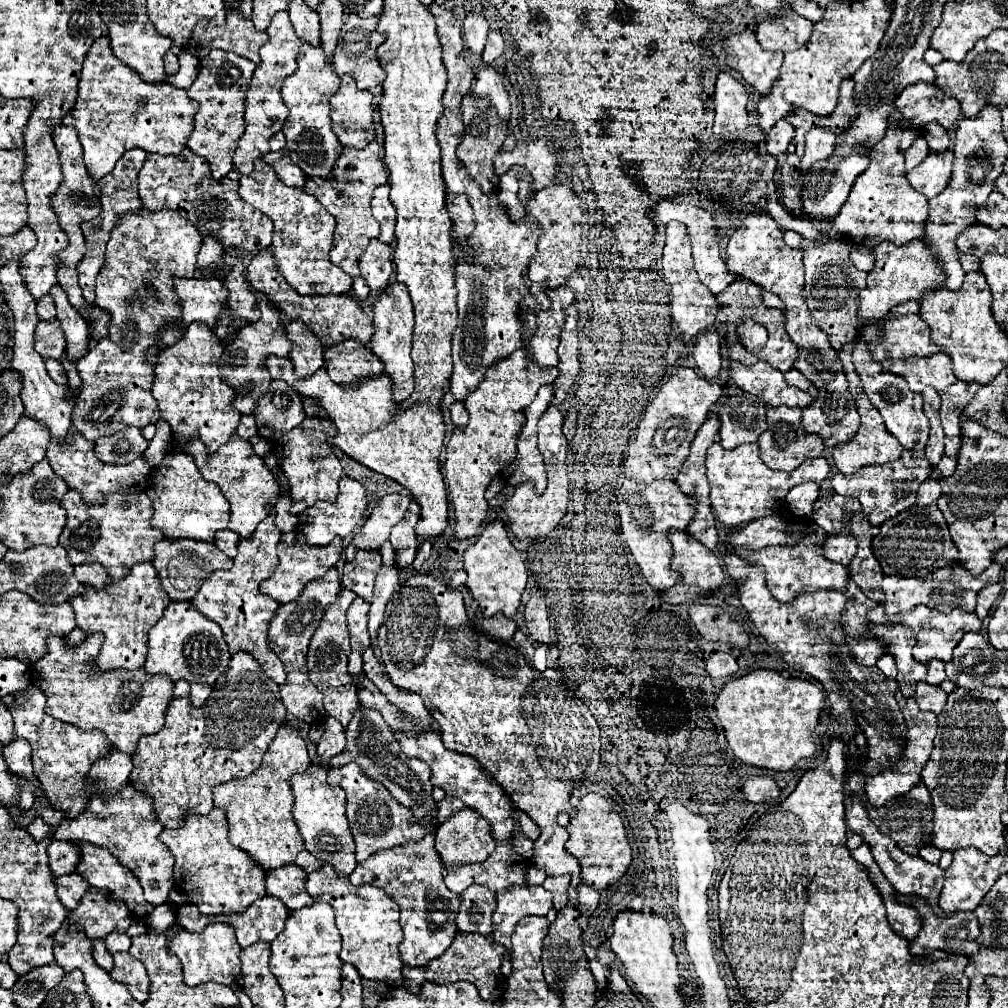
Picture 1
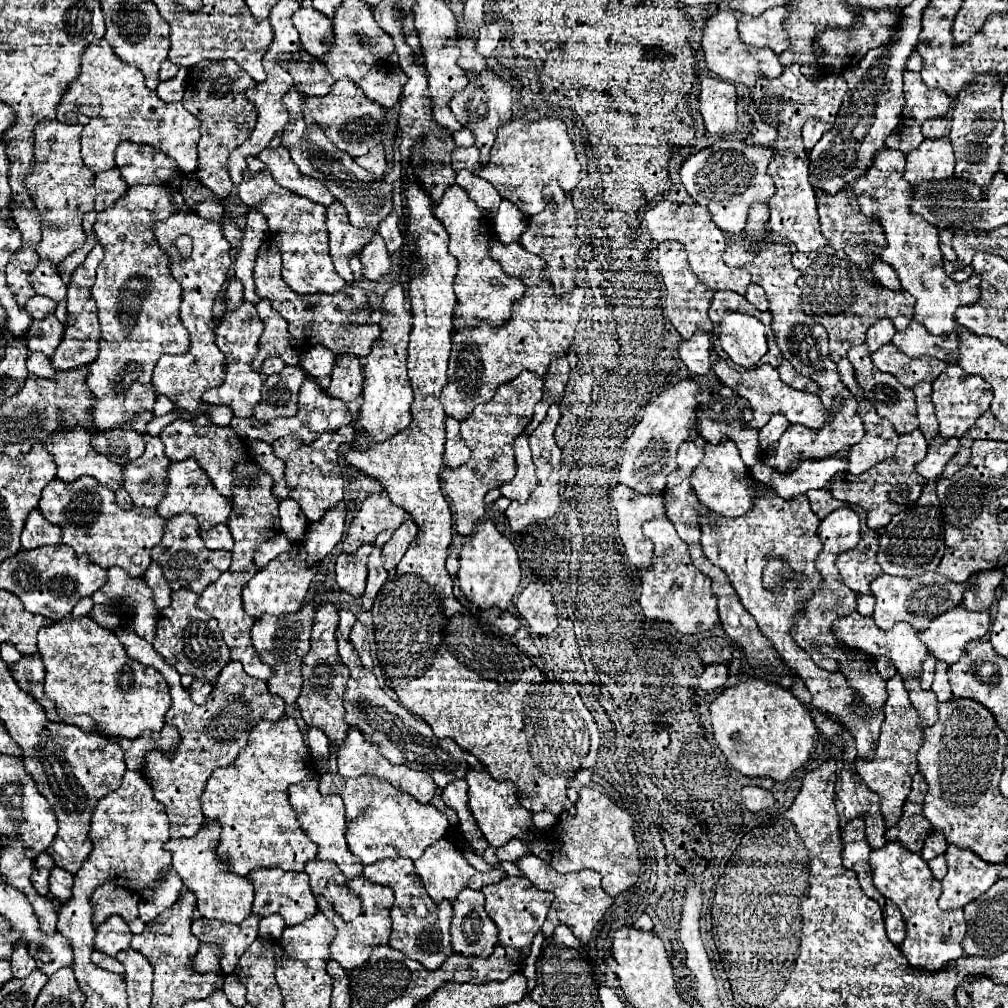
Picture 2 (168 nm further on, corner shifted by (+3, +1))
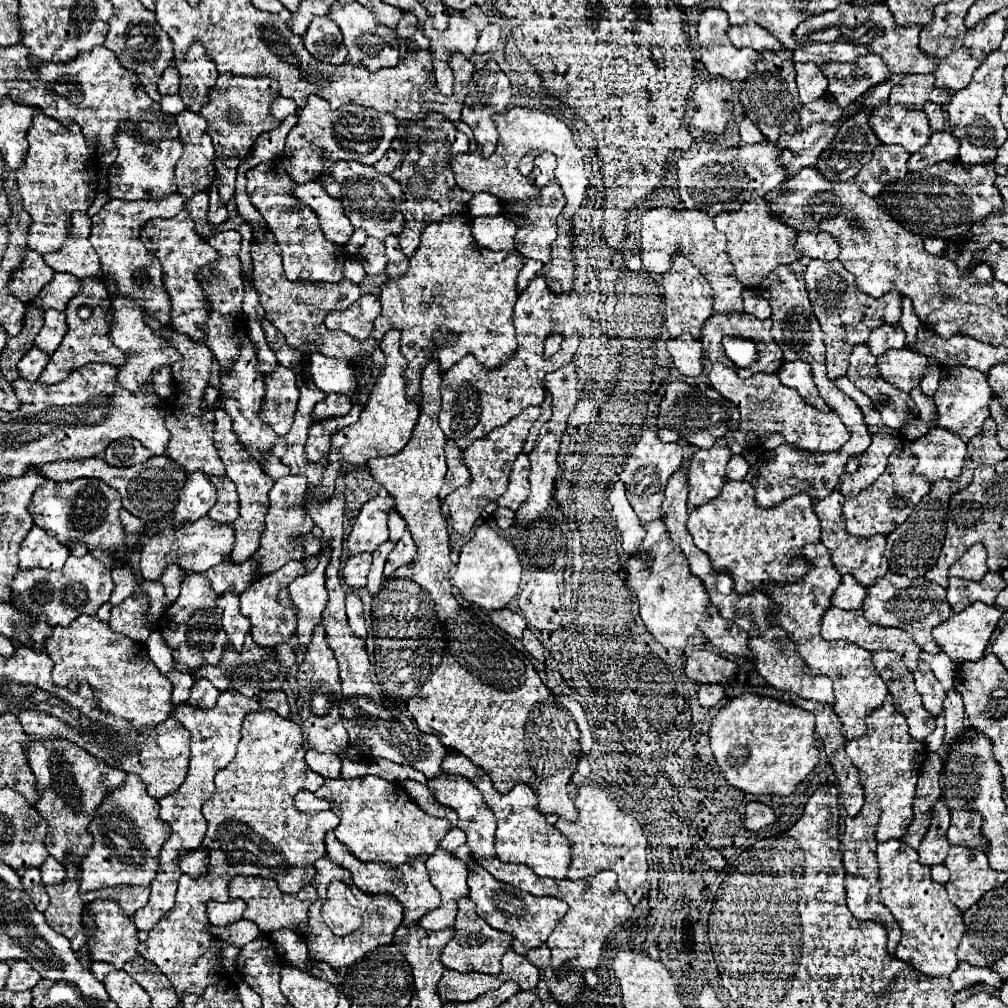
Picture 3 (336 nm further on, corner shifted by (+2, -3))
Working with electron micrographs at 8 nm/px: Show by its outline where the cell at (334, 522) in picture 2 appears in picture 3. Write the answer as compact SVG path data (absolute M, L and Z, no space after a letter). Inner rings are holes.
M325 549L319 555L319 567L315 571L297 577L289 585L289 593L297 609L297 637L301 647L307 647L311 643L313 629L321 623L321 613L327 605L327 589L325 589L327 563L329 563L329 549Z

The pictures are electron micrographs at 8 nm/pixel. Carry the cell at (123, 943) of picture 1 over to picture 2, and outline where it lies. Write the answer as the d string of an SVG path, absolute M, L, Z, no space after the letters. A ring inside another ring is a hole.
M112 915L96 929L94 947L108 955L116 955L118 951L130 947L130 939L132 939L132 931L128 929L126 921L120 919L118 915Z

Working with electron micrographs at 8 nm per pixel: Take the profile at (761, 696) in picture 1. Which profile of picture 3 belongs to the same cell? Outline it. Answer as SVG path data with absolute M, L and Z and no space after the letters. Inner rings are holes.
M739 695L725 705L711 723L709 747L727 783L753 795L787 797L819 763L813 715L769 697ZM751 715L751 725L749 725ZM751 729L751 731L749 731Z

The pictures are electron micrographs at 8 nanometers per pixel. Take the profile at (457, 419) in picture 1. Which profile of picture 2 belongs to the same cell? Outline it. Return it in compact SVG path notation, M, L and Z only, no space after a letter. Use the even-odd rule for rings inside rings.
M446 417L446 451L444 451L444 467L460 467L460 463L468 461L470 449L460 437L460 423L454 417Z

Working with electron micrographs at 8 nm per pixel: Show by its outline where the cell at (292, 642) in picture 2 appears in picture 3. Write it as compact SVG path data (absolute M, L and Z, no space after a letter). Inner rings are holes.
M247 635L241 653L237 653L233 643L227 641L219 665L215 665L215 667L203 665L197 671L193 671L193 677L195 679L209 679L219 691L237 691L245 697L253 697L261 691L281 689L281 685L293 665L295 665L295 653L289 643L281 643L281 647L277 647L277 651L265 651L263 647L257 647L257 643L253 643L253 639Z

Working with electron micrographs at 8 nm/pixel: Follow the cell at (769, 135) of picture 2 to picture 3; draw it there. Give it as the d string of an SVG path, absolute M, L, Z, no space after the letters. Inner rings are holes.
M745 117L741 123L739 123L739 135L741 135L741 141L747 143L747 145L753 145L753 143L761 143L765 141L765 135Z

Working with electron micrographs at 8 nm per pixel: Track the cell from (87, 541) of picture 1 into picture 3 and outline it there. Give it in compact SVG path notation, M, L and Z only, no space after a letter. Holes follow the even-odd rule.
M75 479L75 481L45 481L29 503L29 513L33 523L53 535L61 545L69 545L71 541L83 541L89 547L89 553L95 559L101 559L105 567L115 569L129 565L137 579L141 579L139 571L139 547L125 547L125 531L119 521L121 511L121 495L99 479Z

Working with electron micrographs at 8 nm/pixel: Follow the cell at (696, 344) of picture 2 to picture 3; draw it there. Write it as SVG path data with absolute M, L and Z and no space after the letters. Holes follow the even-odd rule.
M679 335L667 341L667 351L673 357L675 367L689 377L695 377L703 371L703 355L701 355L701 341L693 339L691 335Z

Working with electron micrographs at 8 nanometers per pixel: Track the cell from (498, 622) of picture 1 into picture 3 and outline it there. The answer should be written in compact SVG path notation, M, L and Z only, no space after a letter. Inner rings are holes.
M509 609L493 611L493 613L491 613L491 621L493 621L497 627L501 627L503 631L507 631L511 637L517 637L517 639L521 639L523 631L527 629L525 619L523 619L521 615L517 615L517 613L509 611Z

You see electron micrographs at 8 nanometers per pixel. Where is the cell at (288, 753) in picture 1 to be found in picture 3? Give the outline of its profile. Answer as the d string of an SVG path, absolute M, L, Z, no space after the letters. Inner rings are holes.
M251 711L245 715L241 725L241 741L237 745L235 759L215 775L215 793L203 803L203 817L207 821L207 835L203 839L203 849L209 853L209 867L201 877L181 875L177 903L173 909L149 931L147 941L139 945L139 955L147 961L155 963L163 975L173 983L179 995L193 993L201 995L207 985L219 983L226 977L225 969L221 965L221 947L215 943L213 935L209 933L209 919L207 919L207 903L219 901L225 903L229 899L229 879L233 875L259 875L265 879L275 879L283 893L297 893L305 885L311 883L315 875L315 861L325 857L325 835L339 825L339 817L333 811L317 811L317 813L301 813L295 809L293 797L303 791L315 791L325 783L321 775L313 773L305 763L305 739L303 731L297 723L289 719L281 719L275 711Z

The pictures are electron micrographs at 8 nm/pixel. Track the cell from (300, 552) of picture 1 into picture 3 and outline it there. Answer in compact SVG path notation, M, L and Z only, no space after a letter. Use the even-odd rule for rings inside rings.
M291 561L277 569L273 575L257 579L249 589L241 593L241 613L251 621L251 637L259 647L277 647L279 643L287 643L295 635L295 621L297 615L293 615L293 605L289 607L279 607L277 603L277 593L281 587L287 587L293 579L303 575L303 563L301 561Z

